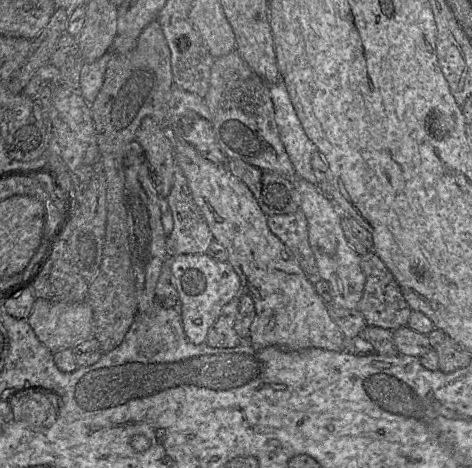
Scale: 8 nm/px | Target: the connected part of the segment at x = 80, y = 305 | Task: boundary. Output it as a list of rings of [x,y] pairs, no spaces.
[[[36,299],[27,321],[39,341],[52,353],[72,348],[93,336],[93,311],[86,302],[65,303]]]

